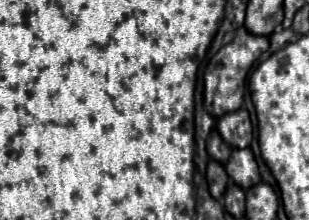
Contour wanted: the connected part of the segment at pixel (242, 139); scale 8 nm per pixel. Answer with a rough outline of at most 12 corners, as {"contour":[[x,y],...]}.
{"contour":[[240,109],[218,121],[218,133],[232,149],[252,141],[248,111]]}

